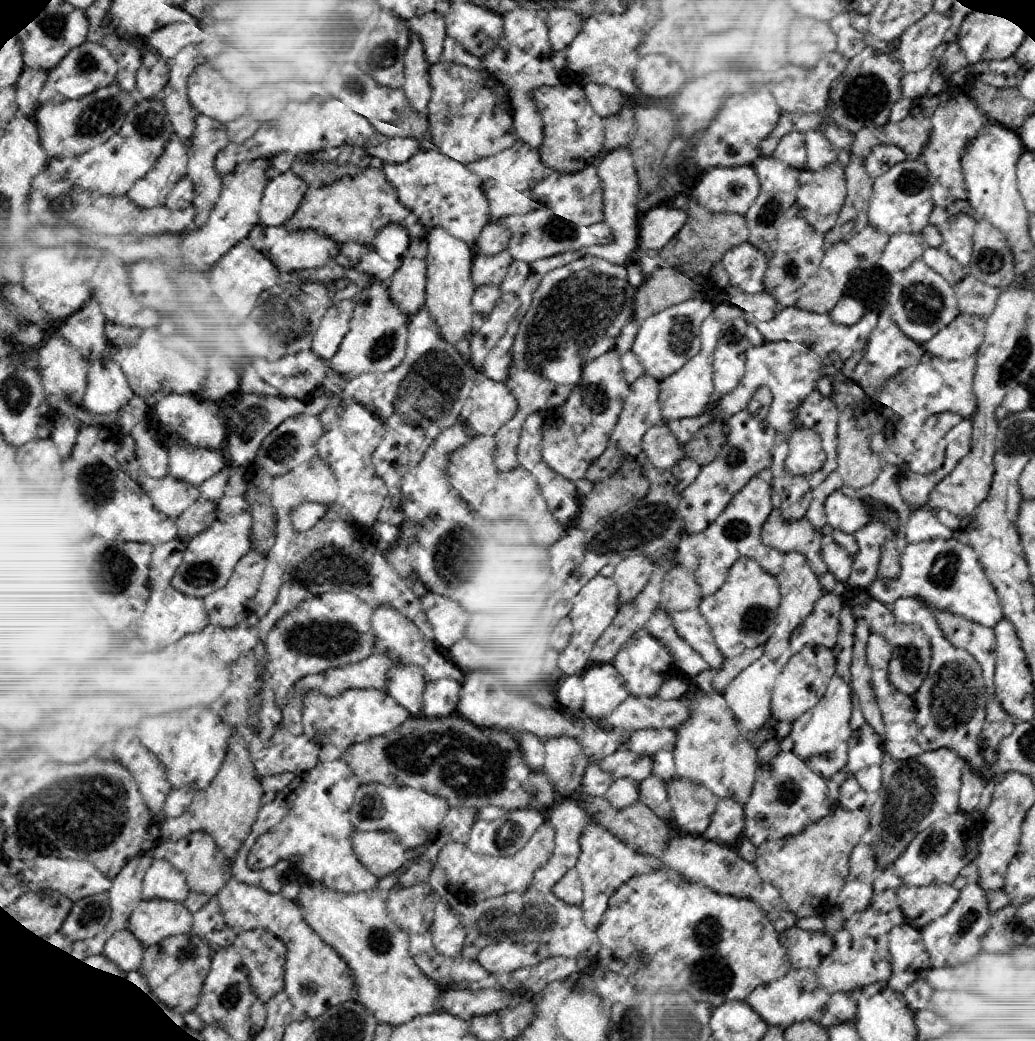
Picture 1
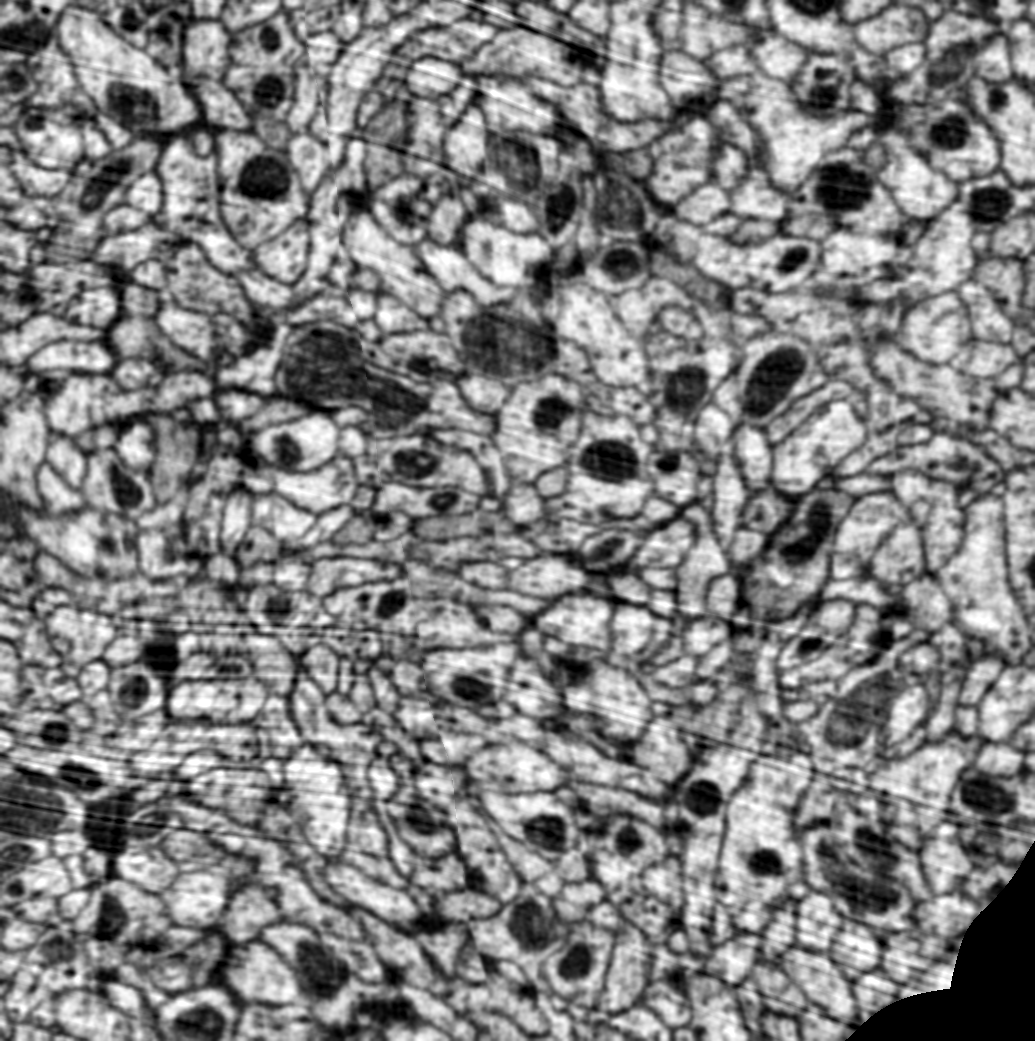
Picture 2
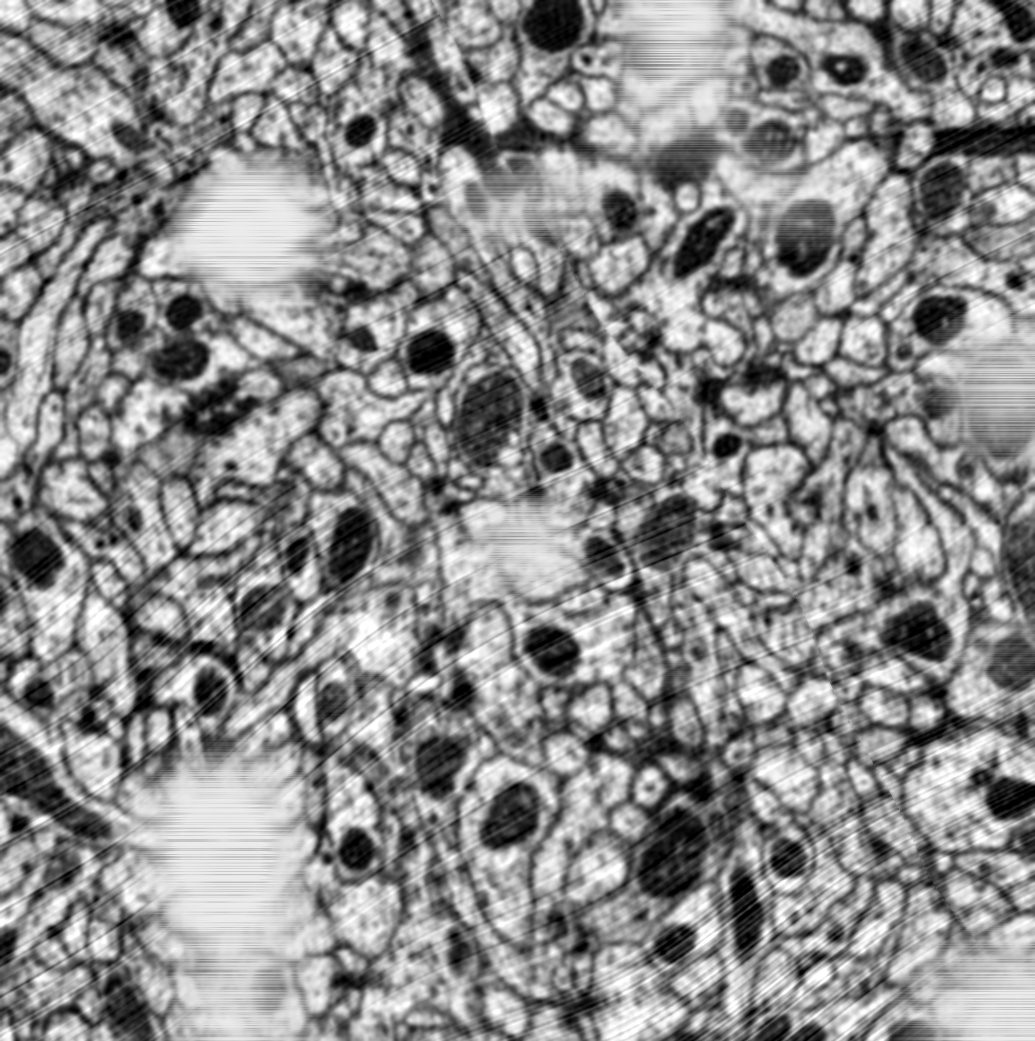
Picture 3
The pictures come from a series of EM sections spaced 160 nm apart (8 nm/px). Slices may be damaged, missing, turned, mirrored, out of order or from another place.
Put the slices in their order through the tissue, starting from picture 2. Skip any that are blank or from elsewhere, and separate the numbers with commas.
2, 1, 3

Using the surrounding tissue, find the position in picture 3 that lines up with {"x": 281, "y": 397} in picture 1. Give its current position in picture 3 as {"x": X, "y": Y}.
{"x": 302, "y": 666}

